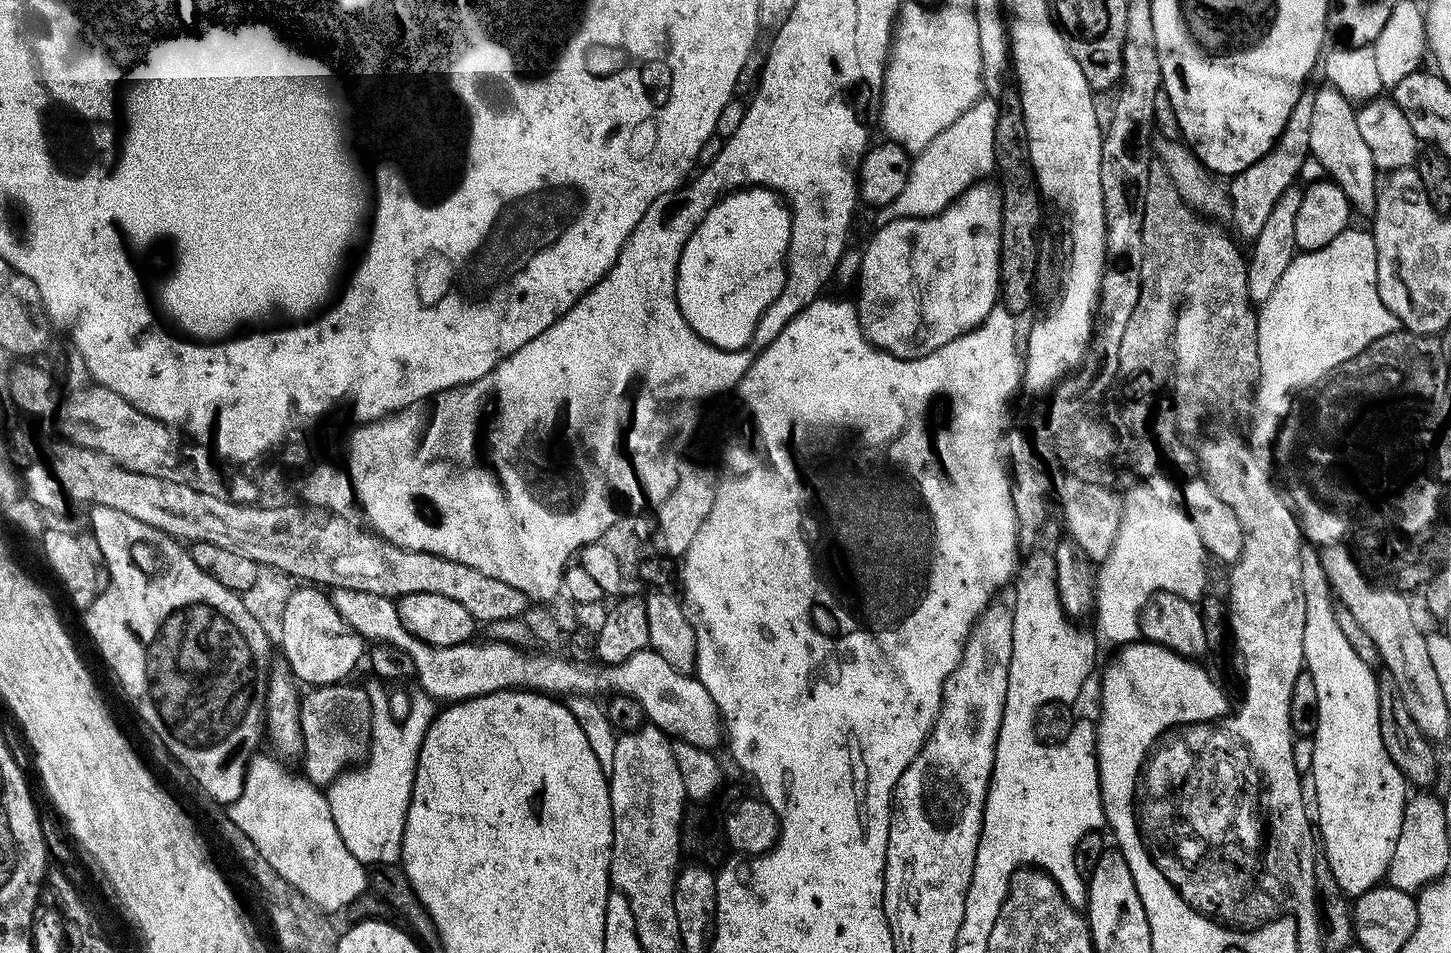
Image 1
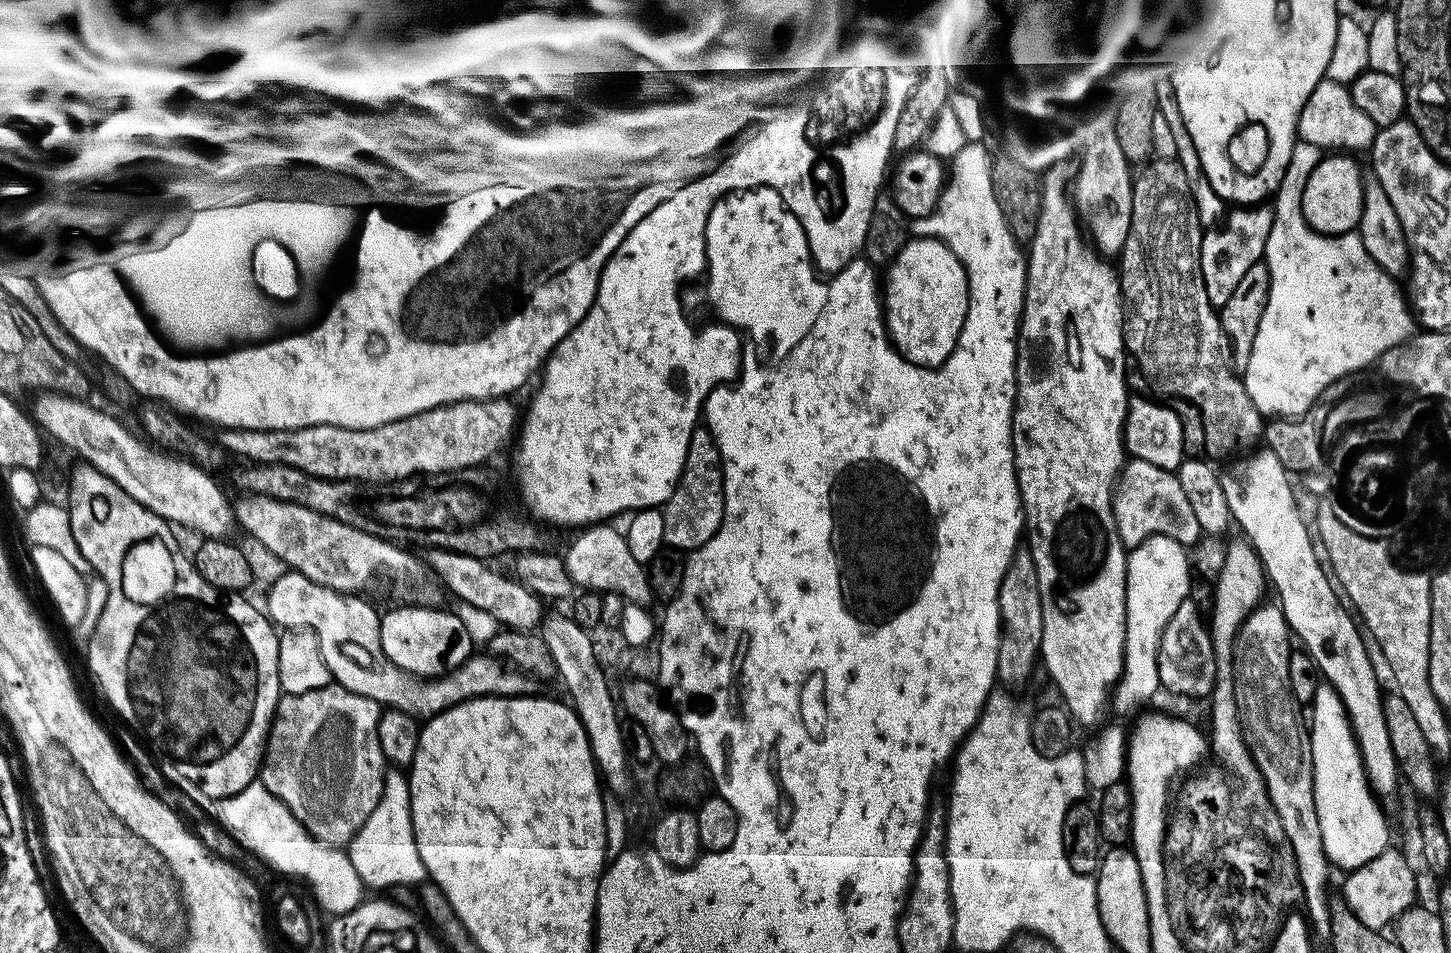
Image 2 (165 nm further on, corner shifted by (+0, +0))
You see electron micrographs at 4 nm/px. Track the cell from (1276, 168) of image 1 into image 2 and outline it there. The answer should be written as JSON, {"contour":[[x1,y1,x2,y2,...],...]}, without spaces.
{"contour":[[1266,190,1253,198,1228,198,1216,214,1203,223,1198,242,1198,266,1202,266,1202,278,1213,294,1223,294,1242,278,1250,260,1261,255,1268,243,1268,235,1274,226,1276,209,1275,191]]}

